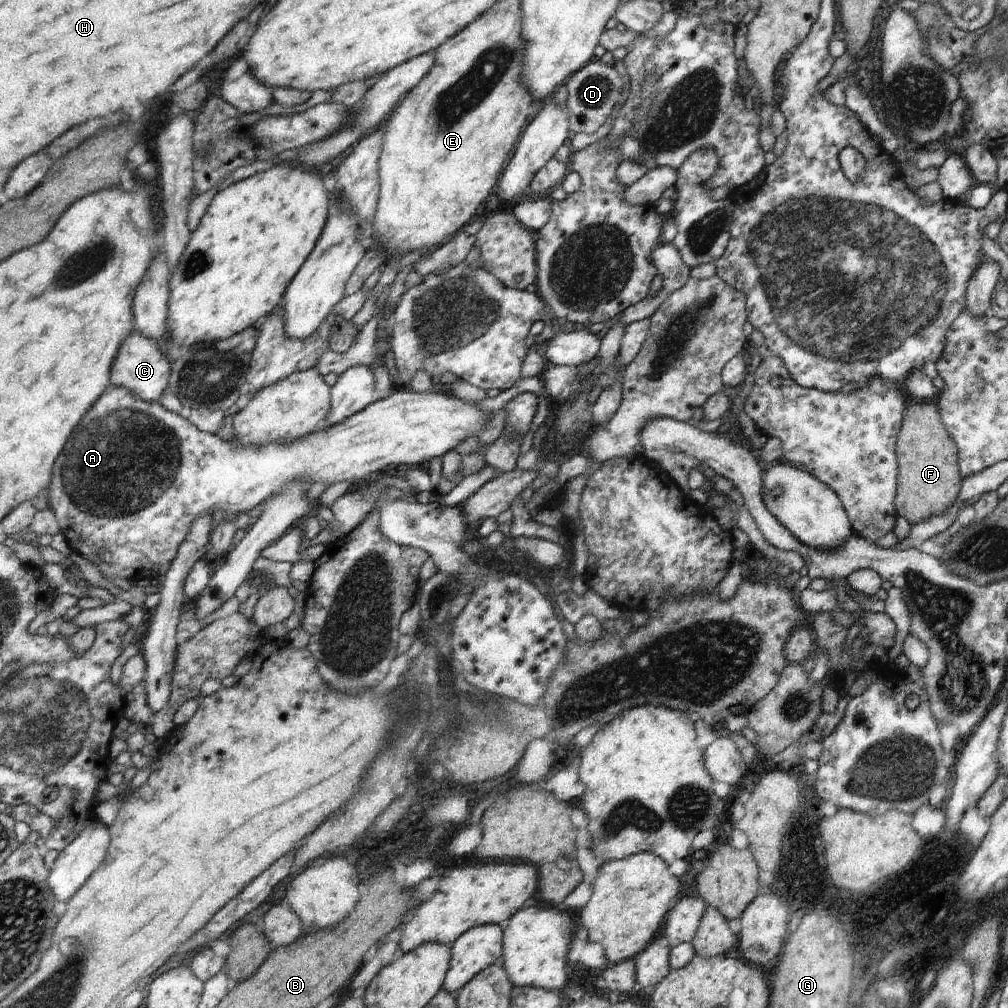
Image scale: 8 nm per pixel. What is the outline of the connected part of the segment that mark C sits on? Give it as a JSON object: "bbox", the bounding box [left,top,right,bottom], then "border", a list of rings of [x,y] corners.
{"bbox":[112,328,172,403],"border":[[[135,328],[132,335],[120,348],[119,355],[112,366],[112,384],[128,388],[143,400],[159,403],[161,395],[170,384],[172,375],[172,361],[165,357],[163,347],[154,340],[147,338],[139,329]]]}

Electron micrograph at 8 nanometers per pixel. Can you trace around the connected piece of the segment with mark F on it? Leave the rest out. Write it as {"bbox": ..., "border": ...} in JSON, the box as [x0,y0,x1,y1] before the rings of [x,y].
{"bbox":[893,401,962,525],"border":[[[915,401],[904,408],[896,436],[895,454],[897,461],[897,488],[893,504],[897,516],[905,518],[912,525],[916,522],[924,521],[931,515],[940,515],[956,499],[962,476],[958,471],[955,443],[946,433],[934,402]]]}

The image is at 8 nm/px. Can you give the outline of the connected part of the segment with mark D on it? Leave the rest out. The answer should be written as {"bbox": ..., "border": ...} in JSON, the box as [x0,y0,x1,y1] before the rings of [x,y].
{"bbox":[566,59,626,134],"border":[[[597,59],[591,60],[585,68],[581,68],[579,72],[572,75],[569,82],[566,84],[568,91],[567,104],[570,110],[570,129],[572,134],[593,134],[599,130],[609,114],[611,107],[619,102],[619,94],[623,90],[623,79],[626,75],[621,76],[611,64],[602,64]]]}

